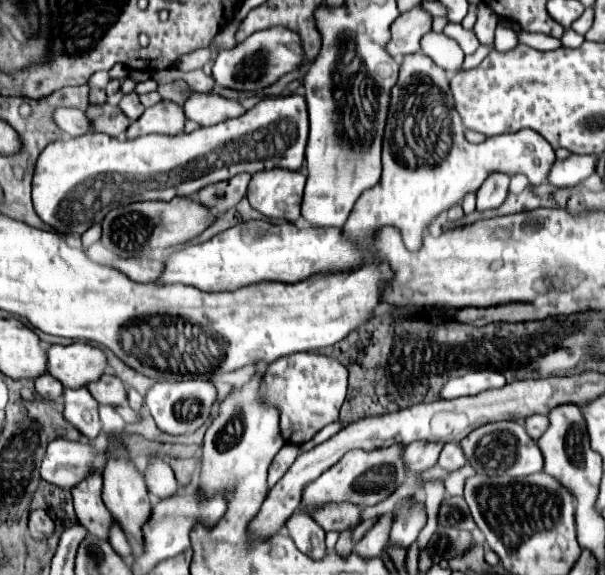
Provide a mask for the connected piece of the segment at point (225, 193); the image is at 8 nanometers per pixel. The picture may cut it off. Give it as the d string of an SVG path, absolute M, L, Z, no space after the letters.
M248 173L234 175L228 181L214 183L214 185L208 185L208 187L200 189L196 193L196 197L198 197L196 201L202 203L204 207L208 207L214 215L222 215L228 209L232 209L246 195L248 183L250 183L250 175Z

